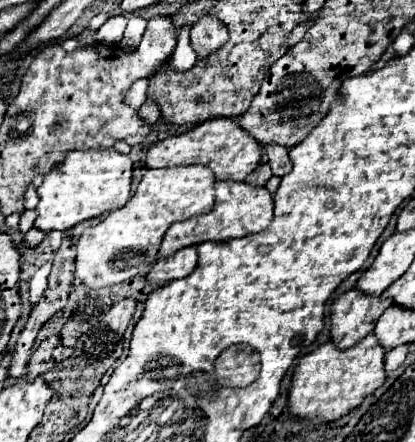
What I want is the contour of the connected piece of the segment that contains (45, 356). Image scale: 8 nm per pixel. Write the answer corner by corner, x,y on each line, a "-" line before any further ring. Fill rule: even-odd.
50,336
44,342
40,342
40,346
36,350
32,350
32,356
26,364
26,376
36,378
36,376
52,370
54,368
54,362
50,362
52,360
52,350
58,344
60,344
60,336

